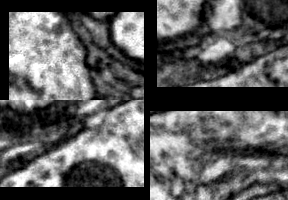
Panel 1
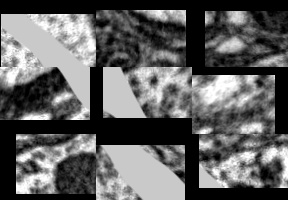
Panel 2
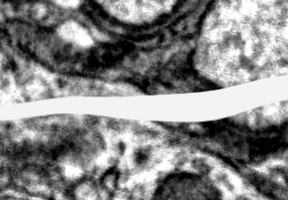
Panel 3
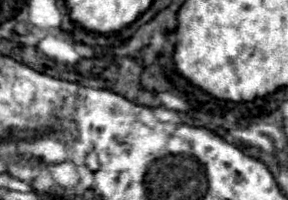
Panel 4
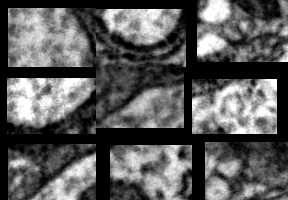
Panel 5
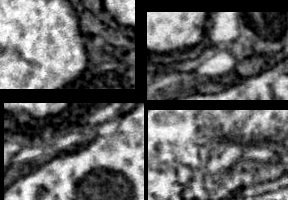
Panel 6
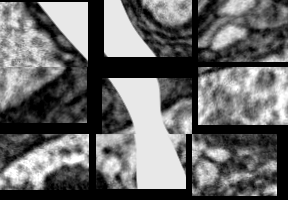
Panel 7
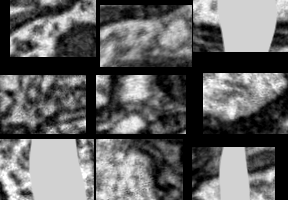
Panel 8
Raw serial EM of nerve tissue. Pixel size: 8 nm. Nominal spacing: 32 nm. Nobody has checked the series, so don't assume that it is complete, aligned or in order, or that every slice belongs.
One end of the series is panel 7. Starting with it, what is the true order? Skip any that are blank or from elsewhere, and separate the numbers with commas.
7, 5, 3, 4, 1, 6, 8, 2

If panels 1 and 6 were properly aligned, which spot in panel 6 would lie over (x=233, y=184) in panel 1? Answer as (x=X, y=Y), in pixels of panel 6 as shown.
(x=244, y=179)

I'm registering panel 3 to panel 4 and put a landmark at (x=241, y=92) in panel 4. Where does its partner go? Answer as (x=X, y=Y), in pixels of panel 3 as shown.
(x=258, y=121)

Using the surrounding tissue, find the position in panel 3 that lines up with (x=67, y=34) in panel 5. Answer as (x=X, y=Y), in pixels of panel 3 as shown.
(x=225, y=11)

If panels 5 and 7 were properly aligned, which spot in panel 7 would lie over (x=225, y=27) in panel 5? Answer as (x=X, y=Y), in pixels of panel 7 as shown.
(x=250, y=16)

